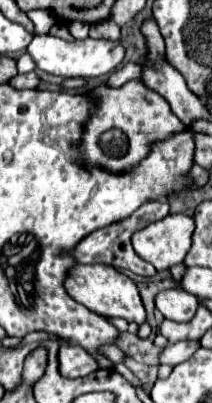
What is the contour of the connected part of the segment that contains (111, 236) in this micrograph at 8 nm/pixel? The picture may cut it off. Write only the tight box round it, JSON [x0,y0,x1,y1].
[74,199,170,276]

